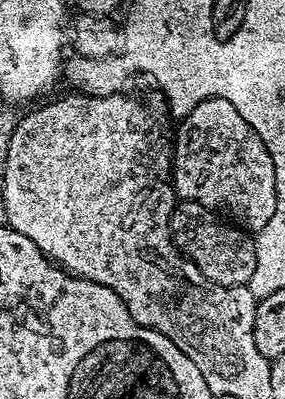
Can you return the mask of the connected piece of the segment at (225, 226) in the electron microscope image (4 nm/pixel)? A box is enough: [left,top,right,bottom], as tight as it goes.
[170,200,256,286]

